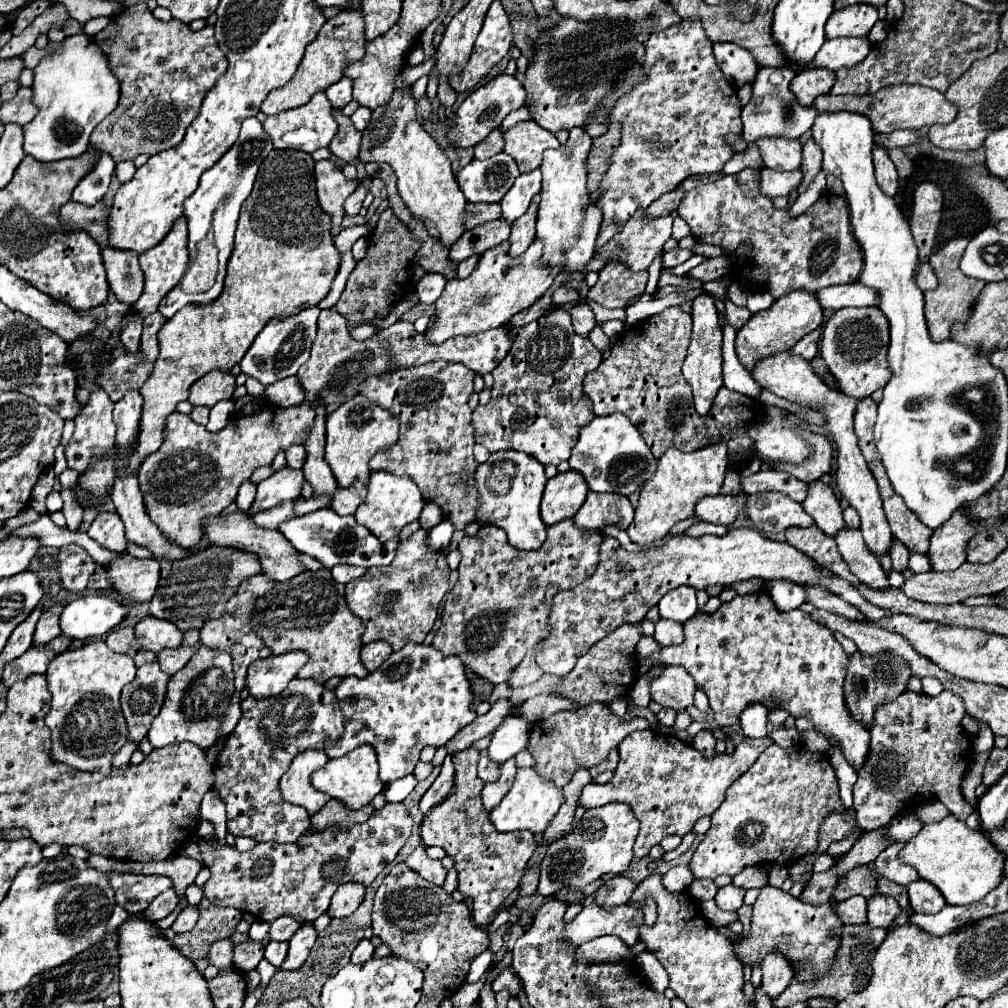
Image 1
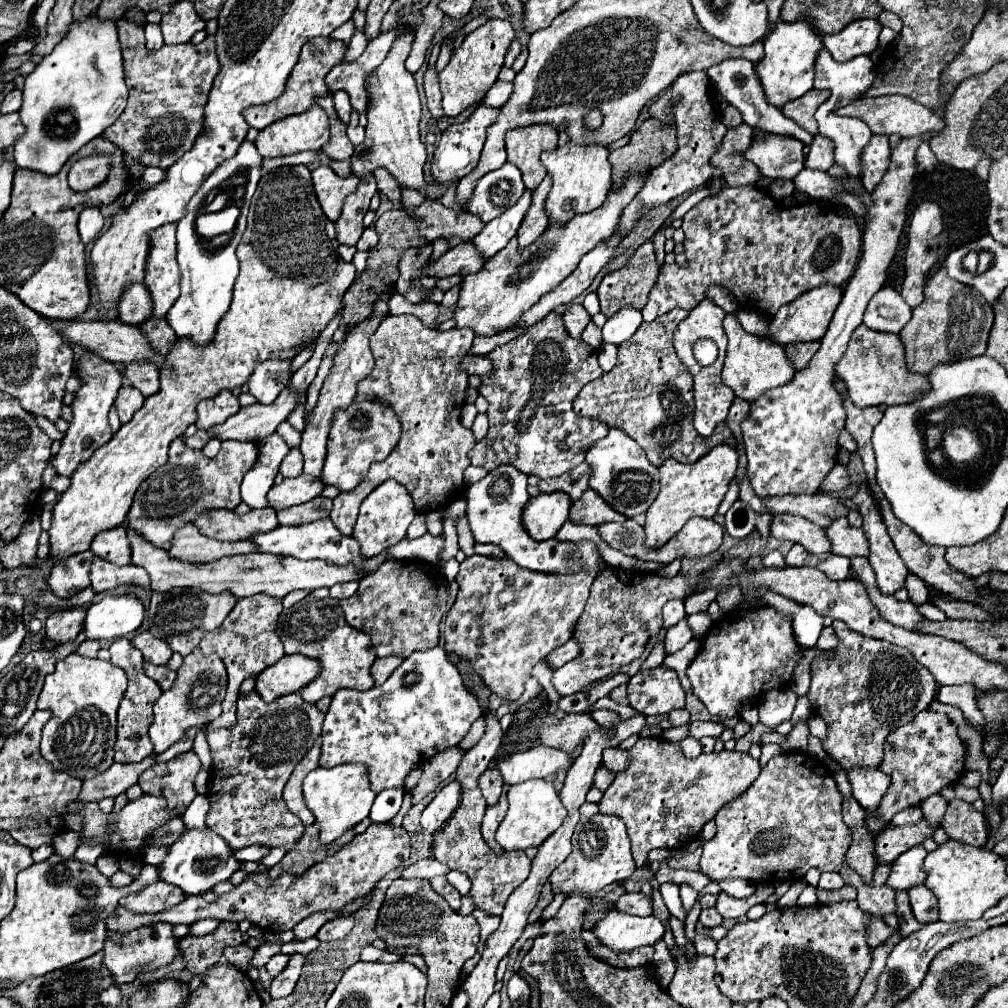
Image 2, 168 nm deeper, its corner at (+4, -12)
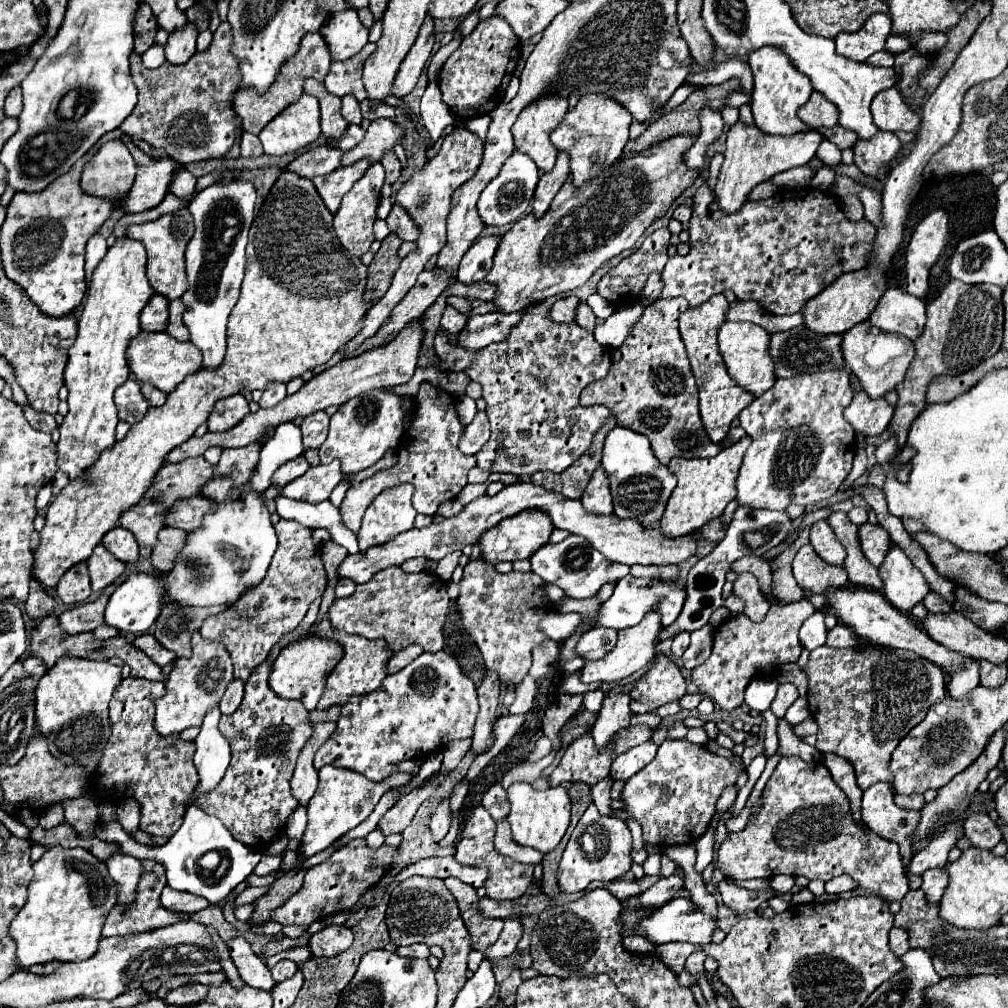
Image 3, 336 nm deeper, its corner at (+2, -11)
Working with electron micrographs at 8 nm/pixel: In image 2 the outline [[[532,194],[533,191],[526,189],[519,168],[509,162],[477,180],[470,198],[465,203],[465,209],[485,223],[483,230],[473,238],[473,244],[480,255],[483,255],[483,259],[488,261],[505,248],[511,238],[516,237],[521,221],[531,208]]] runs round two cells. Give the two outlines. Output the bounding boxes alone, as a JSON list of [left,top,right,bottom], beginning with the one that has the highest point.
[[465,162,524,223],[473,189,533,261]]

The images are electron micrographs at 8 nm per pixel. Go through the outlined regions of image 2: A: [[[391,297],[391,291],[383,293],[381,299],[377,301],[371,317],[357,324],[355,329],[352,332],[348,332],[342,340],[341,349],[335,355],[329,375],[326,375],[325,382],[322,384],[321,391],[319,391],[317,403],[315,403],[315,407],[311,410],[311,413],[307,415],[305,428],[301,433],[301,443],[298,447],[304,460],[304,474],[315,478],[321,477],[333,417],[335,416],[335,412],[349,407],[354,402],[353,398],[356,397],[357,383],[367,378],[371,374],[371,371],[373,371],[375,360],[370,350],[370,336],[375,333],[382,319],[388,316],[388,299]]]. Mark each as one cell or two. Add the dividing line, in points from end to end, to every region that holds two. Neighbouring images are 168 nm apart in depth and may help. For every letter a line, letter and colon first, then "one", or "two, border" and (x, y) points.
A: one

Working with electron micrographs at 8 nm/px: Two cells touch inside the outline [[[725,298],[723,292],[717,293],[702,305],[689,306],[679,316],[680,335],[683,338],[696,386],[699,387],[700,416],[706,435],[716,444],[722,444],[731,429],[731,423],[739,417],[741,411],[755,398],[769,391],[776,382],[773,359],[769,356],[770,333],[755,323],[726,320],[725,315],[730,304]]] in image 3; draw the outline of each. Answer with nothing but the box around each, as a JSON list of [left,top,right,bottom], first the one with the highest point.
[[679,293,755,444],[717,320,775,398]]

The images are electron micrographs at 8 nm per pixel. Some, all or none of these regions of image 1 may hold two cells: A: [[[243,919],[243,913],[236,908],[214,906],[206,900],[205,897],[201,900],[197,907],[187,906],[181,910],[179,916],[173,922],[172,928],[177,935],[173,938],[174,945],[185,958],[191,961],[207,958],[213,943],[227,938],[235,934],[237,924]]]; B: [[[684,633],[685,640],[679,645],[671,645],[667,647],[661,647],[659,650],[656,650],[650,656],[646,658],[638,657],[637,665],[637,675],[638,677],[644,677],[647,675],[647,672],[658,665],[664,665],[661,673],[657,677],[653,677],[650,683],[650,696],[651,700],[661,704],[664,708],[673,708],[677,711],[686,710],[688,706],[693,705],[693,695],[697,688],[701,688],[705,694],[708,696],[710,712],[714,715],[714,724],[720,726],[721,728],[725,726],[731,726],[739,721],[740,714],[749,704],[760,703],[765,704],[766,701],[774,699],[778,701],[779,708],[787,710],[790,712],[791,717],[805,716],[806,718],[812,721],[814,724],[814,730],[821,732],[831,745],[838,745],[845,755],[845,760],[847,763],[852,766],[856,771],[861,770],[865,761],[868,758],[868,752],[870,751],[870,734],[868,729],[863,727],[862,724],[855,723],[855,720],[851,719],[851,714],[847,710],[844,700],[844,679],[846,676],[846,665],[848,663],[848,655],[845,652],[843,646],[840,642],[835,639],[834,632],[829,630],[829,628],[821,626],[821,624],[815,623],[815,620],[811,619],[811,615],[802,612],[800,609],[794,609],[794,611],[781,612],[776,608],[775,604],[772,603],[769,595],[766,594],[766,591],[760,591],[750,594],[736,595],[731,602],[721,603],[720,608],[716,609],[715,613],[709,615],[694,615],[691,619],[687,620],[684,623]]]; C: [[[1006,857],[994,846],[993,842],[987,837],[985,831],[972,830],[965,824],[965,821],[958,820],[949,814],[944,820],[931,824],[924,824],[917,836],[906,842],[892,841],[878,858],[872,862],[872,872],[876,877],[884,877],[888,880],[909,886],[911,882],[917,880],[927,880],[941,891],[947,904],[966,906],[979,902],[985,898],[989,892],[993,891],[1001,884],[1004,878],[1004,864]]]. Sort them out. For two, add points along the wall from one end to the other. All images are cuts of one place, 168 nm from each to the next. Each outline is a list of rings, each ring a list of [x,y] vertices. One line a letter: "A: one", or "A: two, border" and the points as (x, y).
A: two, border (197, 906), (199, 916), (196, 924), (187, 931), (177, 933)
B: two, border (664, 666), (681, 665), (698, 687)
C: two, border (906, 842), (899, 852), (899, 857), (909, 863), (920, 878)

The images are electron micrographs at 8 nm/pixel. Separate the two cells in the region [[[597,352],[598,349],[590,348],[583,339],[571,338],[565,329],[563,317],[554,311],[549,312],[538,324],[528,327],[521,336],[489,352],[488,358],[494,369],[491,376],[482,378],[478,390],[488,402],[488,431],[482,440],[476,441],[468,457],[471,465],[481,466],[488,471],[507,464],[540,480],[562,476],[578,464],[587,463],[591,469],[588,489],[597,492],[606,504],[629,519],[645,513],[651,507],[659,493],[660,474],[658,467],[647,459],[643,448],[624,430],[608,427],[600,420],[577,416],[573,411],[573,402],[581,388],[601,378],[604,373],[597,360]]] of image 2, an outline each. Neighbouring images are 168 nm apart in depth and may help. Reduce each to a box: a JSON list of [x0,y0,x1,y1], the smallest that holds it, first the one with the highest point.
[[468,311,609,480],[584,427,660,519]]

